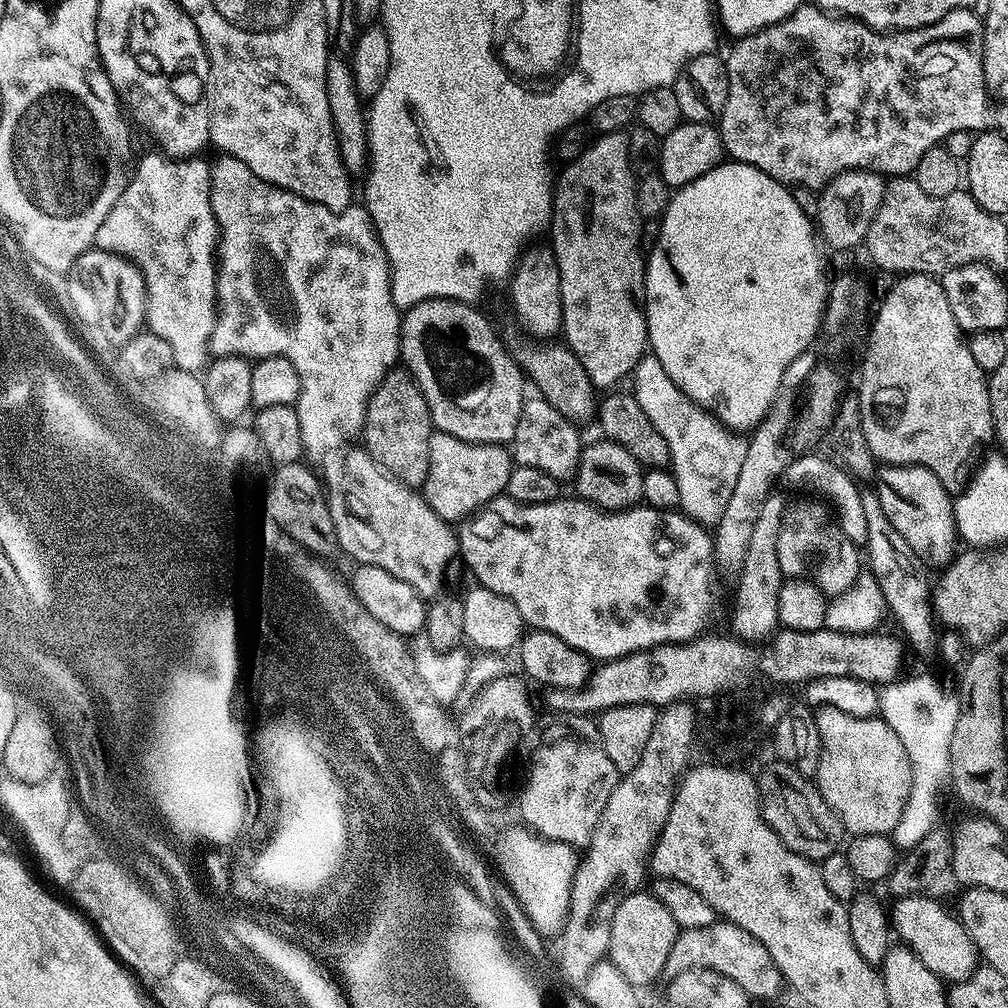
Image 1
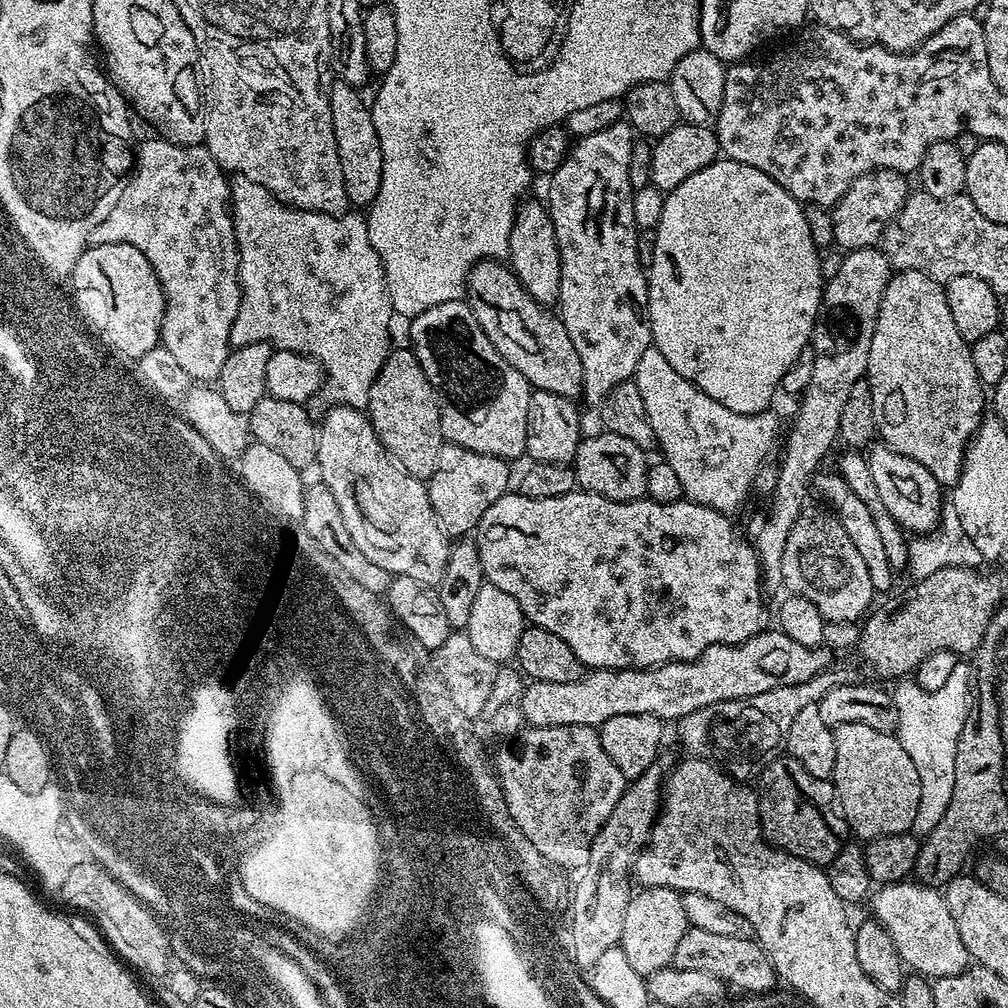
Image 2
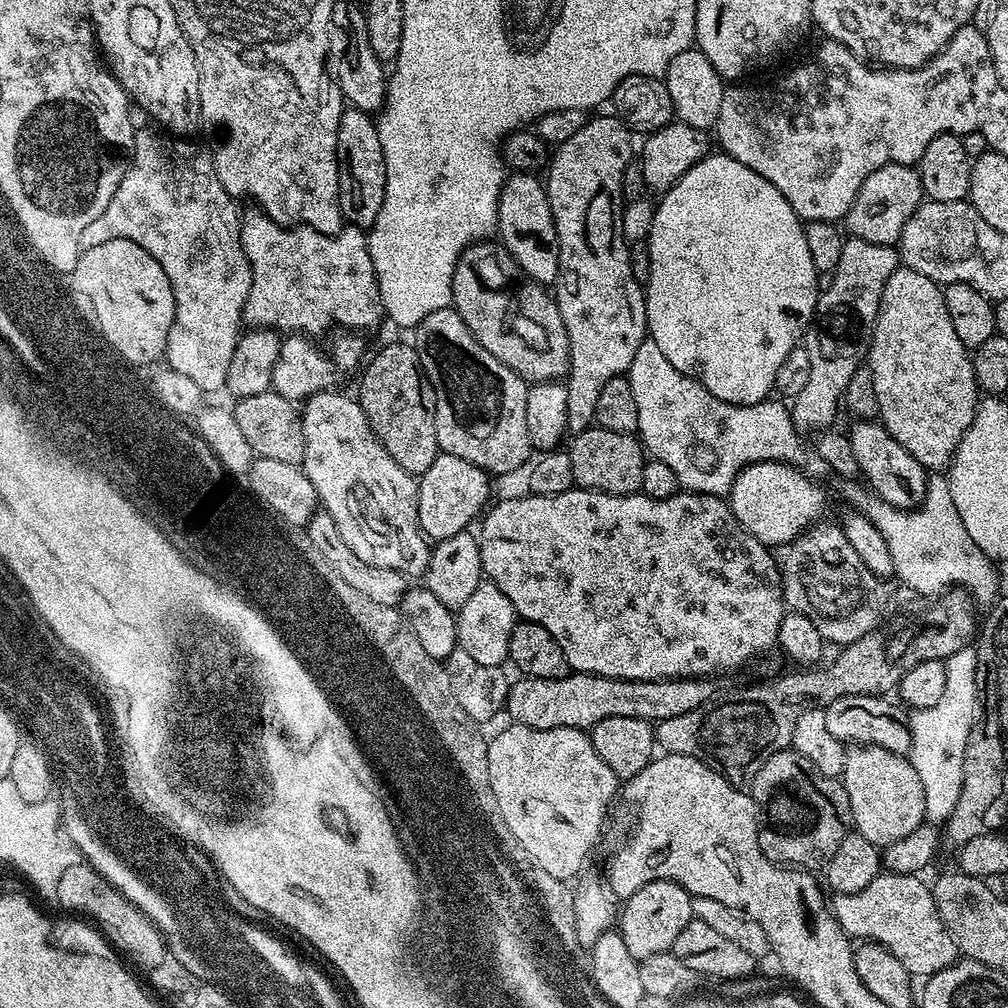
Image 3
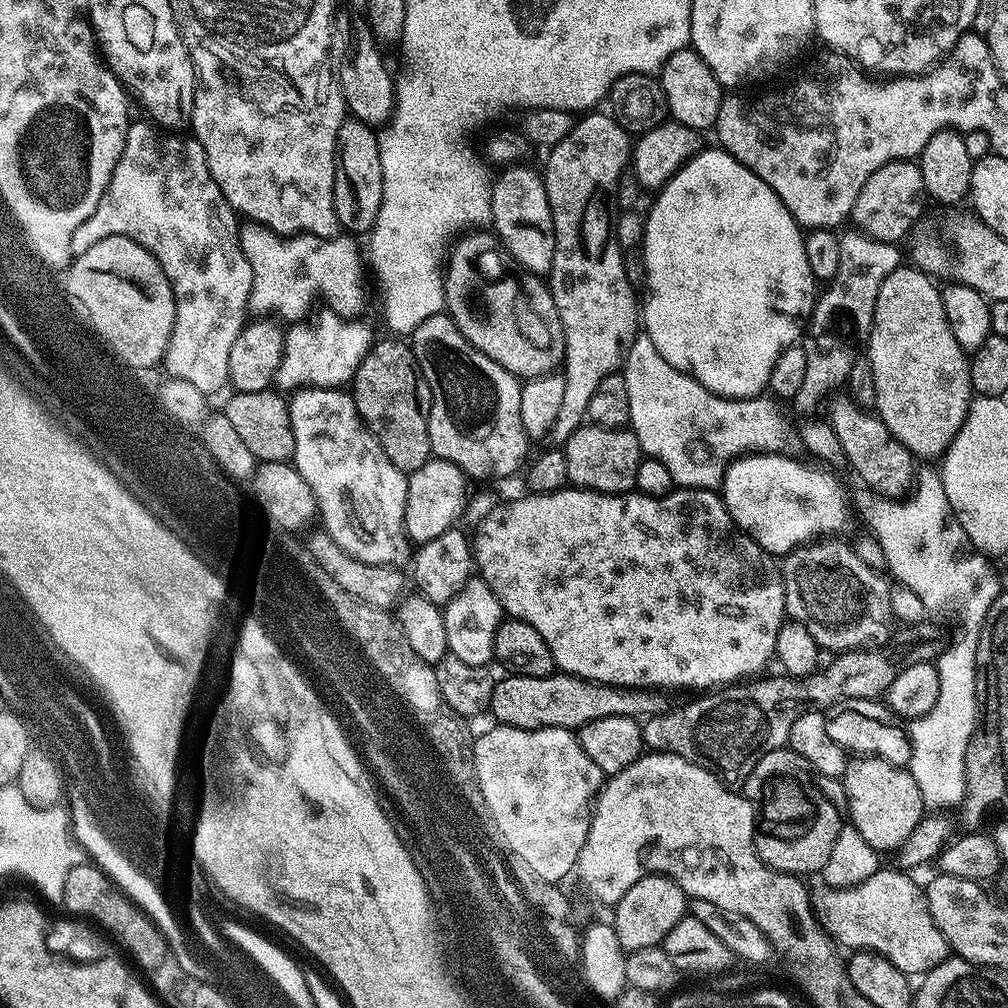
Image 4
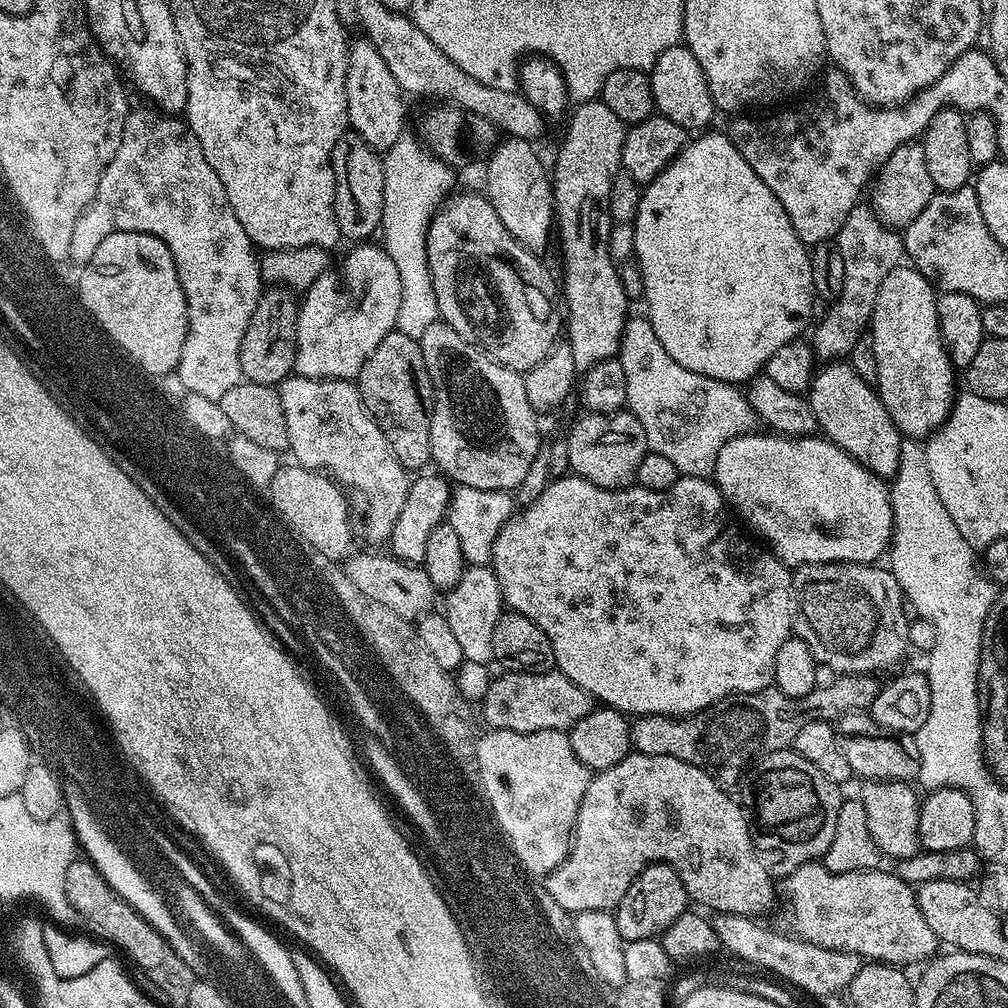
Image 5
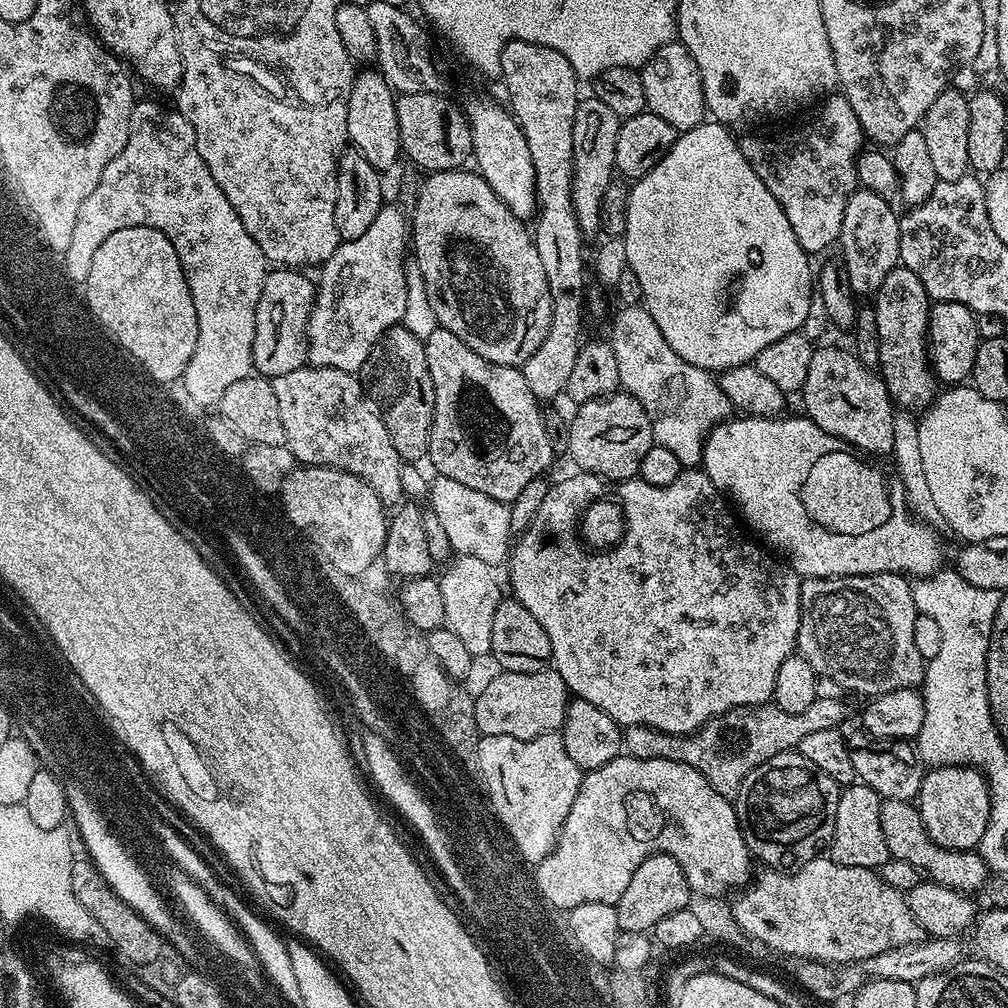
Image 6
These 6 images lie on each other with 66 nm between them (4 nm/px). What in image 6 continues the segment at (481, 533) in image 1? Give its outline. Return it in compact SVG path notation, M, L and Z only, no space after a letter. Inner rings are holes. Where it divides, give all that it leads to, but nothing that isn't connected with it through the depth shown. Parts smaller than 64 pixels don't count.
M703 470L681 471L680 476L670 482L670 486L650 486L639 478L619 481L615 488L620 495L620 511L624 513L624 536L613 548L589 550L578 535L578 525L584 511L605 495L606 484L592 472L577 471L575 475L549 487L538 512L533 514L532 521L511 545L506 561L508 580L512 583L511 595L518 602L522 602L522 606L526 606L526 610L530 610L534 618L538 618L542 630L546 630L546 638L550 638L552 647L551 663L556 673L566 682L569 693L598 706L598 710L610 714L610 718L614 718L621 726L645 724L654 730L679 736L697 732L710 718L722 716L731 708L755 708L758 704L769 703L772 700L774 682L778 678L778 666L782 666L782 662L798 648L796 639L800 629L801 577L796 575L796 571L783 559L761 547L755 539L747 540L740 533L741 525L737 517L730 511L725 497L714 486L714 482L710 482Z

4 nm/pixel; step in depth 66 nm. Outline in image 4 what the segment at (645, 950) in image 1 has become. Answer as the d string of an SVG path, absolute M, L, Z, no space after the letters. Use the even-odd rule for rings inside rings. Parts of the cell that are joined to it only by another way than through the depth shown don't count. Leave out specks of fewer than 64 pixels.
M647 876L634 882L634 886L626 890L626 894L614 906L613 912L616 913L610 917L610 923L618 934L618 942L625 953L637 952L643 948L663 945L666 934L670 934L670 930L678 926L689 908L689 897L669 876Z

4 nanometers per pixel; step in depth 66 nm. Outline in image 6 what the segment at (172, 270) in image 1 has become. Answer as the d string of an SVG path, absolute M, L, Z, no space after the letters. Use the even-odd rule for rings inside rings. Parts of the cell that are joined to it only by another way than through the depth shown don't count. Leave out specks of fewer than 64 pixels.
M141 99L134 104L128 141L126 146L122 146L122 154L115 156L106 170L102 170L98 186L94 186L86 202L78 206L78 214L82 214L82 220L86 220L86 216L88 220L94 220L94 212L96 216L102 212L100 222L110 222L104 230L126 230L124 224L150 226L154 230L162 230L162 234L170 238L188 283L198 324L198 340L182 381L194 404L207 409L211 401L222 398L222 393L233 382L253 375L254 314L258 310L262 282L270 271L270 264L264 259L258 242L246 234L246 226L242 226L234 206L230 206L226 194L222 194L218 182L214 182L214 174L210 174L206 162L202 162L194 126L190 126L180 111L169 108L163 108L152 100Z

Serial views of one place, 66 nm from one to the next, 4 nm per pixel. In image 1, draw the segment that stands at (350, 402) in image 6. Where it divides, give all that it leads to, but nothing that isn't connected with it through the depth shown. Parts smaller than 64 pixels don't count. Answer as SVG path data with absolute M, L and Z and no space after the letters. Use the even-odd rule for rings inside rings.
M349 447L343 453L340 492L344 495L344 509L333 511L335 543L360 560L361 565L378 566L414 586L421 596L435 597L444 584L452 555L455 557L458 552L458 536L453 525L434 514L417 489L408 487L382 467L367 447L359 447Z

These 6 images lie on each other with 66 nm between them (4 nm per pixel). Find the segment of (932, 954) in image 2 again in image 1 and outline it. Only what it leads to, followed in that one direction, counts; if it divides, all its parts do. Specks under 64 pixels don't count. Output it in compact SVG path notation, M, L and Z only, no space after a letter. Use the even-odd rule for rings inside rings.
M931 895L927 896L901 896L895 901L896 905L890 908L890 923L895 935L902 939L903 947L909 948L913 954L936 976L945 982L955 982L970 978L970 974L978 967L978 953L974 942L970 938L968 931L960 925L959 915L947 912L938 901L932 900Z

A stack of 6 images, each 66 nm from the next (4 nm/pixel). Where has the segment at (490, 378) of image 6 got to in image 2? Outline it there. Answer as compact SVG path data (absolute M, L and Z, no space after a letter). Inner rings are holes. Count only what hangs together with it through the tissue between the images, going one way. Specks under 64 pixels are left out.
M451 300L450 302L442 302L438 306L430 306L430 310L422 310L422 314L411 317L408 332L412 335L410 347L415 352L418 362L422 366L422 370L426 374L426 378L432 387L438 393L440 402L440 434L447 443L457 444L466 450L474 450L478 454L490 454L496 456L500 460L515 462L519 456L523 457L526 453L526 422L528 421L528 407L530 406L530 398L534 391L531 384L526 378L522 378L522 374L518 374L518 370L514 370L514 366L510 366L510 362L506 362L502 358L502 354L498 354L498 350L494 350L494 346L490 342L490 338L486 338L486 334L482 330L482 326L478 326L478 318L474 318L474 314L470 310L470 306L463 300Z

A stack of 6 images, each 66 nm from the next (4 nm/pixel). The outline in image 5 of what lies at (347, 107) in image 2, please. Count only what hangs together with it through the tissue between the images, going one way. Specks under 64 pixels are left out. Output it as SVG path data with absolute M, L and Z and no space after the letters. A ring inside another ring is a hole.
M346 130L334 142L334 214L338 230L345 241L364 242L377 235L384 213L384 162L358 133Z

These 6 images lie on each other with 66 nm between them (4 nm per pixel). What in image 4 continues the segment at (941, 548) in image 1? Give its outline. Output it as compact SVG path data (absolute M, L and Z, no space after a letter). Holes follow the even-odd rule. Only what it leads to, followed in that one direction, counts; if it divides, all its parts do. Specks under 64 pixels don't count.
M833 395L827 401L826 419L834 434L838 434L838 442L842 442L847 467L852 467L860 475L861 482L866 487L872 488L868 490L875 495L889 498L903 497L914 484L912 453L890 434L889 428L879 416L870 414L869 409L858 404L851 395L838 395Z

